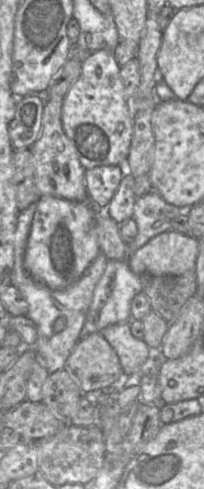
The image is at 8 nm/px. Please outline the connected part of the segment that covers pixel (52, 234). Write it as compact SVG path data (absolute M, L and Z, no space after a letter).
M40 196L33 216L24 256L27 272L45 286L60 290L75 283L101 253L96 235L95 210L88 201Z

